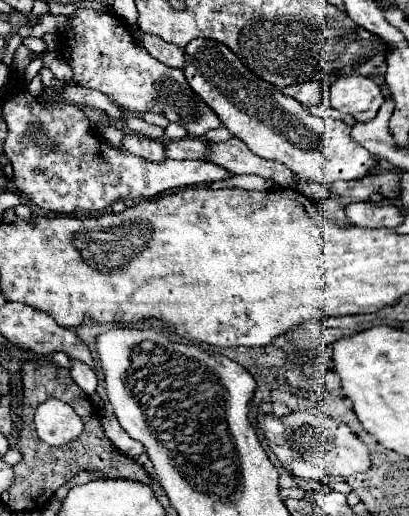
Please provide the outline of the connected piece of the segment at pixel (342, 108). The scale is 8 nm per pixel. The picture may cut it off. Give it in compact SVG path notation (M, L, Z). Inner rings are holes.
M339 76L329 86L329 102L335 110L357 118L361 112L379 110L379 86L369 76Z

